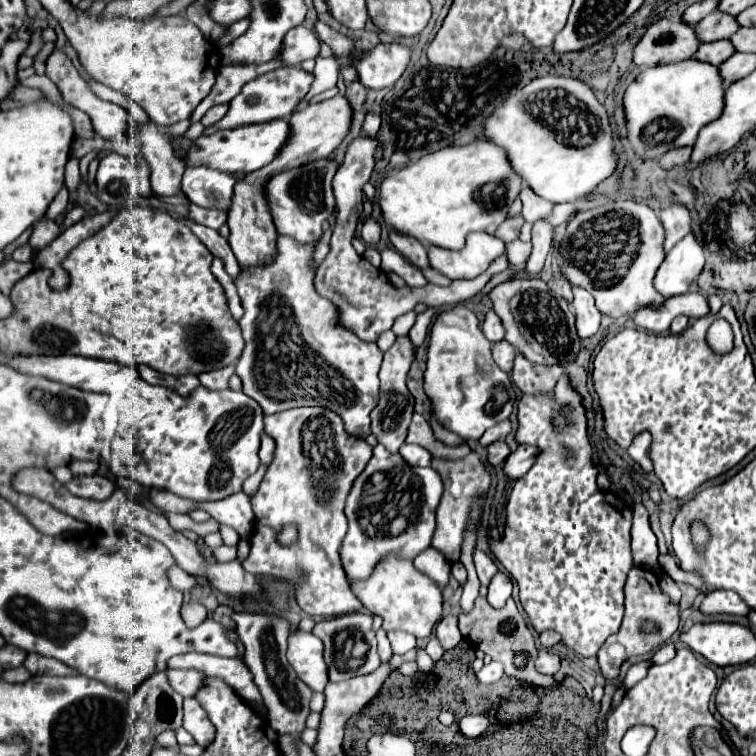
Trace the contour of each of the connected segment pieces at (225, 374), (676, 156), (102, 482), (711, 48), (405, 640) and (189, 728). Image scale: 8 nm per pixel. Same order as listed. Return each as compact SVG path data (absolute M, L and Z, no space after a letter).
M226 366L224 370L214 370L200 374L200 384L208 390L226 390L228 388L228 378L234 374L234 366Z
M684 146L684 148L680 148L680 150L670 150L670 152L664 154L664 158L660 158L658 162L660 162L660 166L662 166L664 170L672 170L672 168L676 168L676 166L686 164L686 162L690 160L690 152L692 152L692 148L688 148L688 146Z
M94 474L94 476L76 476L72 482L68 482L66 488L70 490L70 494L78 498L100 502L100 500L106 500L116 486L108 478Z
M718 40L718 42L708 42L708 44L700 44L694 58L720 66L720 62L724 62L726 58L730 58L734 54L732 46L728 40Z
M388 632L388 640L396 654L406 654L408 650L416 648L416 638L408 632Z
M184 698L184 730L192 734L196 744L202 748L208 746L208 742L214 738L212 724L208 722L208 716L204 714L204 708L196 702L196 698Z

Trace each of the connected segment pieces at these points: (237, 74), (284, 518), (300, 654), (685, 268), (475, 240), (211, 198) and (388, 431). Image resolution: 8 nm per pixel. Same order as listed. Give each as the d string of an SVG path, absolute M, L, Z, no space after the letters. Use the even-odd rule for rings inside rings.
M274 58L274 60L264 62L264 64L258 64L258 66L244 66L244 64L238 64L238 66L222 66L218 70L218 74L216 74L216 86L198 104L196 110L204 110L206 112L206 110L210 110L216 104L226 104L234 96L240 94L240 90L242 90L242 86L246 82L254 80L260 74L266 74L270 70L278 70L278 68L284 68L284 66L286 64L280 58Z
M318 406L290 408L264 416L264 430L274 438L276 452L252 498L256 524L250 554L242 562L244 570L292 582L296 586L298 606L310 616L330 618L362 610L362 602L350 590L344 568L340 566L338 548L348 530L344 500L352 482L372 458L372 446L362 438L350 436L336 412ZM292 522L300 526L300 540L292 546L280 546L276 532Z
M294 630L288 638L286 658L296 670L298 678L306 682L314 692L322 692L328 684L328 670L322 658L322 642L312 632Z
M692 234L684 236L664 258L656 276L654 288L664 296L672 298L678 294L686 294L690 284L698 278L704 268L704 252L702 246L692 238Z
M484 232L470 234L464 250L458 252L428 246L430 266L448 276L450 280L476 278L482 272L486 272L488 266L502 254L504 254L504 242Z
M202 166L196 170L186 168L182 178L182 190L190 198L190 202L198 206L216 206L218 210L230 208L234 184L236 178L232 174L204 170Z
M406 336L396 338L394 346L388 352L384 352L384 362L382 362L382 370L380 370L380 382L382 382L380 384L380 402L372 410L372 434L392 454L396 454L400 450L400 446L404 444L408 426L410 426L410 418L414 412L414 398L406 388L406 374L408 374L412 362L414 362L414 346Z

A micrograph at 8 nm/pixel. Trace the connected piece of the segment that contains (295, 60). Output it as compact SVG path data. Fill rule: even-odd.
M296 26L284 36L284 52L280 54L280 58L284 58L284 62L290 66L298 66L302 60L316 58L318 52L320 52L318 36L304 26Z

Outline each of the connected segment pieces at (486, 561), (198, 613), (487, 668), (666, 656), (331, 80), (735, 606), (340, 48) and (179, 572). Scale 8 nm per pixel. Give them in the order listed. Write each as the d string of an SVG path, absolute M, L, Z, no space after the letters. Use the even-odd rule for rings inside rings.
M474 550L474 566L476 566L476 574L480 578L480 584L482 586L488 586L490 584L490 578L498 572L494 560L490 558L490 554L482 552L482 550Z
M196 602L194 604L184 604L180 614L182 614L182 620L188 628L196 628L206 618L206 608L202 604L196 604Z
M490 662L490 664L484 664L482 670L476 676L482 684L492 684L492 682L498 682L504 676L504 670L502 670L500 662Z
M672 643L661 646L651 658L652 664L664 664L670 661L676 653L676 649Z
M322 56L316 58L316 68L314 68L314 84L310 88L310 92L306 94L304 100L300 100L300 106L306 106L306 102L310 102L312 96L334 88L336 86L336 78L338 78L338 68L340 62L336 56L330 56L330 60L324 60Z
M716 590L706 596L706 602L700 604L702 614L734 614L734 616L746 616L750 608L746 602L732 590Z
M316 20L314 28L316 28L320 40L324 40L324 42L332 48L332 52L334 52L336 56L346 56L346 54L352 54L352 52L354 52L354 50L352 50L352 40L348 40L348 38L342 36L342 34L338 34L338 32L332 30L328 24Z
M172 566L172 568L168 570L168 580L170 580L170 584L176 586L180 592L188 592L188 590L196 584L196 580L194 580L188 572L184 572L180 566Z

